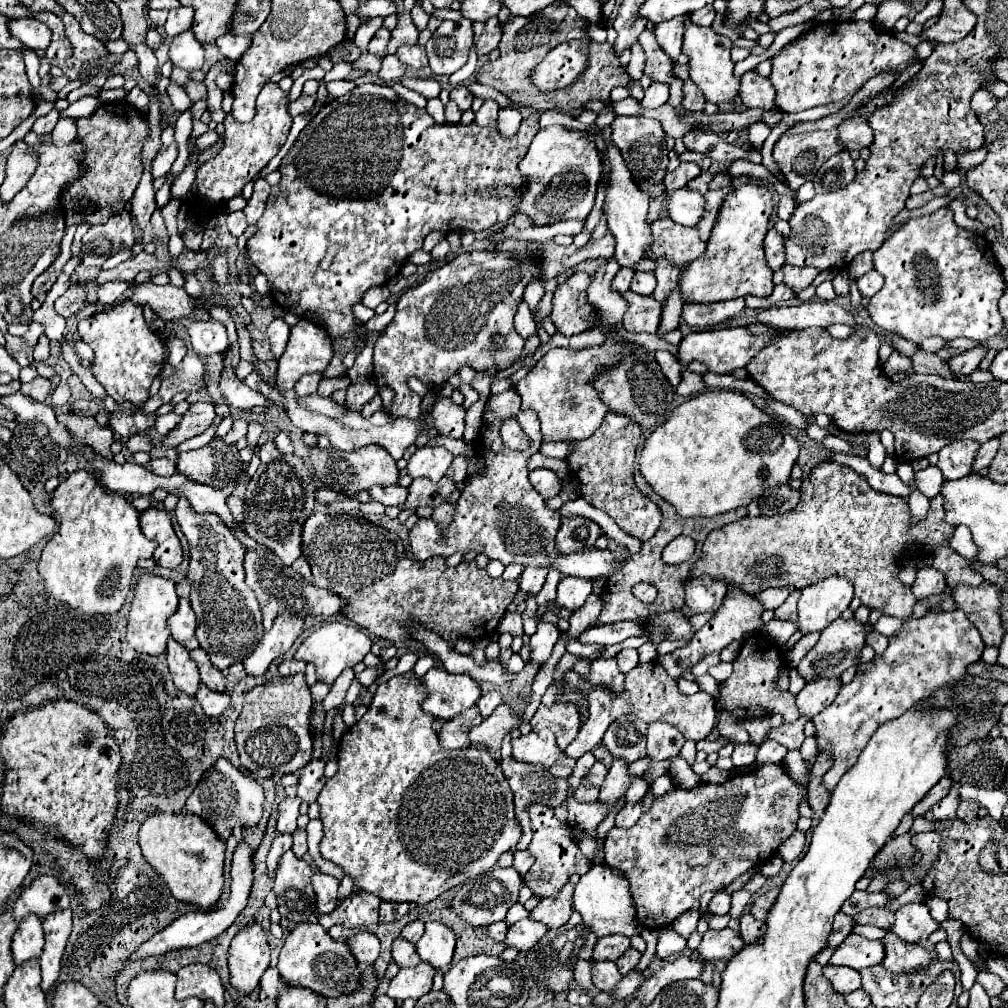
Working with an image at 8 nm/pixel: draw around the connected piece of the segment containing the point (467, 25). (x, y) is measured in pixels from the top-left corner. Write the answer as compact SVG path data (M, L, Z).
M442 21L426 43L430 69L436 75L452 75L464 67L472 47L472 37L472 21Z

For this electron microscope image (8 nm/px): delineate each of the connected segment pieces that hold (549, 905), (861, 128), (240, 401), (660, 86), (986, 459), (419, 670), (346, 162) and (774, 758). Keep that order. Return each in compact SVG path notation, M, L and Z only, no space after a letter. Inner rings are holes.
M568 883L562 887L562 891L556 897L542 899L538 903L538 907L534 911L530 911L530 919L536 919L536 921L548 925L550 929L564 925L572 915L572 905L570 905L572 891L574 891L574 887Z
M848 117L838 125L838 139L844 145L844 149L854 151L862 147L870 147L872 143L872 129L868 127L866 117Z
M230 347L224 353L224 365L222 365L222 375L220 375L222 397L226 399L226 403L230 407L238 407L238 409L250 409L254 405L264 407L268 403L268 399L262 393L252 391L242 379L236 377L236 373L232 369L232 359L234 359L234 347Z
M652 83L646 93L644 93L644 99L640 101L640 107L642 109L656 109L660 105L664 105L668 101L668 85L664 83Z
M994 437L994 439L982 443L982 445L980 445L980 451L978 451L978 455L976 455L972 473L978 473L982 467L988 467L990 461L994 459L994 455L998 453L998 447L1000 447L1000 439L998 439L998 437Z
M429 655L420 657L416 662L415 666L412 669L415 677L421 678L425 675L425 673L435 666L435 661Z
M372 83L356 85L354 91L350 91L348 95L326 103L310 119L310 123L302 129L302 133L298 135L298 139L290 147L288 155L282 159L280 169L278 169L282 173L282 179L276 187L272 187L270 197L266 201L266 211L256 221L258 233L254 233L246 243L248 259L260 269L260 273L264 273L268 277L268 283L272 285L270 295L272 295L274 303L282 305L286 311L292 311L302 319L310 319L312 323L322 325L332 337L334 335L344 337L346 339L346 351L350 351L356 343L356 335L354 335L356 321L354 321L354 315L352 315L352 305L360 303L362 295L370 287L382 285L382 283L390 281L394 275L398 275L398 271L406 263L408 255L414 253L416 249L422 249L422 241L430 231L434 231L434 229L440 229L444 233L458 231L458 229L482 231L482 229L492 227L494 223L506 223L516 213L516 203L518 203L516 199L520 199L520 191L526 185L524 177L518 171L518 163L524 159L526 147L530 145L530 141L538 133L538 129L540 129L538 127L538 115L530 115L528 119L524 119L522 125L520 125L520 131L510 139L504 139L498 133L498 129L480 127L476 123L470 123L470 125L450 125L450 123L438 125L426 113L426 109L418 109L416 105L406 103L402 97L398 97L398 93L392 87L372 85Z
M766 739L760 749L758 749L758 763L782 763L784 755L788 753L788 749L772 739Z

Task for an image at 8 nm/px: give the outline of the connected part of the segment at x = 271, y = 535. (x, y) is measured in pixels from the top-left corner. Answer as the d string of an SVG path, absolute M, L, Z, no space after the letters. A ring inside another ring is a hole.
M272 441L260 447L260 461L262 461L260 469L250 479L246 489L244 529L252 539L274 551L286 565L292 565L302 555L300 533L304 521L308 519L308 515L312 515L312 509L316 505L314 501L316 485L304 461L296 455L280 453ZM294 507L296 507L296 519L294 519Z

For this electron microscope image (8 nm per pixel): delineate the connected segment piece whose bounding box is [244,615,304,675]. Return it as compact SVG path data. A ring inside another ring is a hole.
M278 615L270 631L264 633L262 641L256 645L252 655L244 659L244 669L250 675L264 675L268 665L284 655L296 639L304 633L304 619L296 615Z

